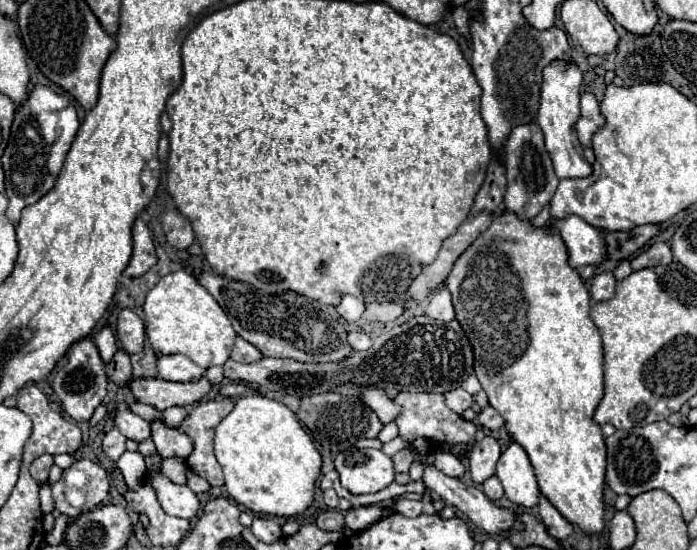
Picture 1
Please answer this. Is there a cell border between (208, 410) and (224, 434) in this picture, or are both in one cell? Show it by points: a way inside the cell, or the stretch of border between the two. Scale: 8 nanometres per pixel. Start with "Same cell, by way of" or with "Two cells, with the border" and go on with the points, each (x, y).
Two cells, with the border (223, 486), (224, 475), (222, 467), (214, 454), (214, 434), (217, 425), (235, 408), (235, 399)

